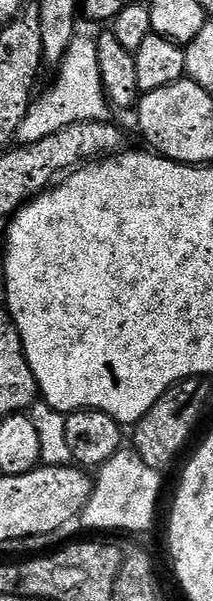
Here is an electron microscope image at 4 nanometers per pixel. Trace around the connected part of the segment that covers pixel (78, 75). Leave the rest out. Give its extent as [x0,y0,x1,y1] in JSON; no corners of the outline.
[16,36,112,146]

